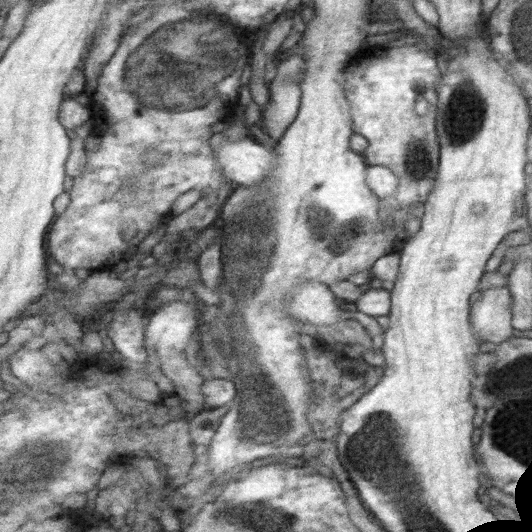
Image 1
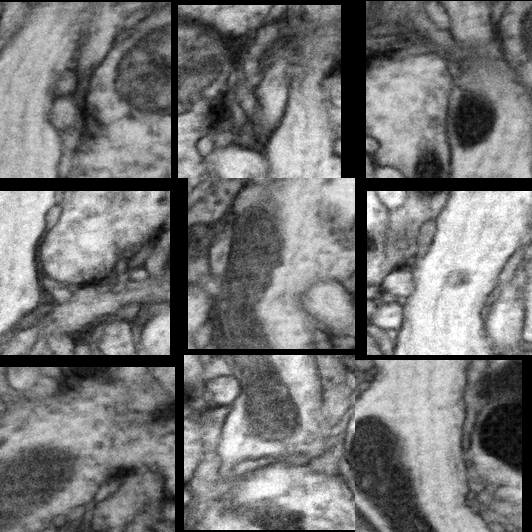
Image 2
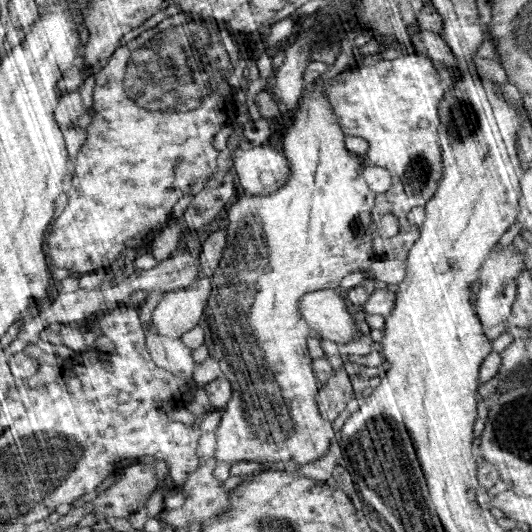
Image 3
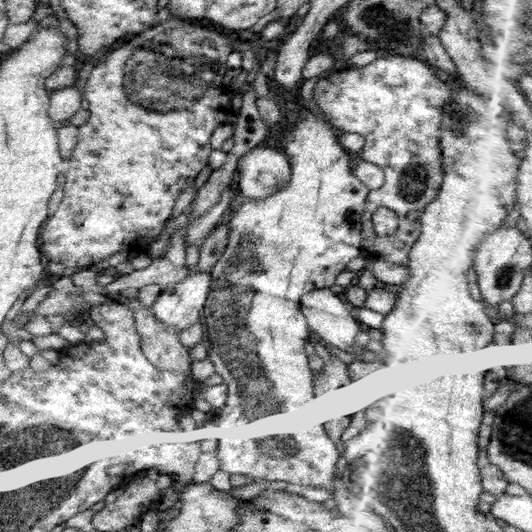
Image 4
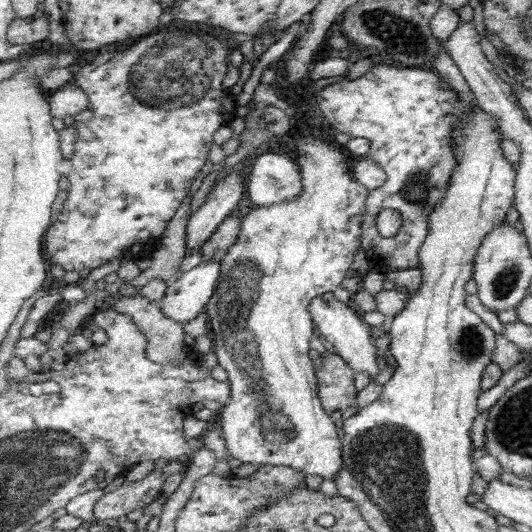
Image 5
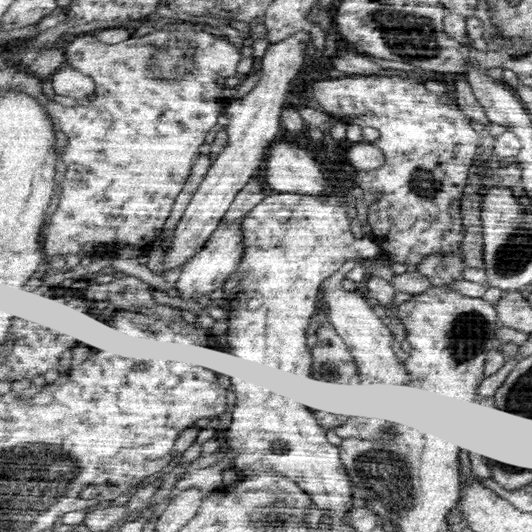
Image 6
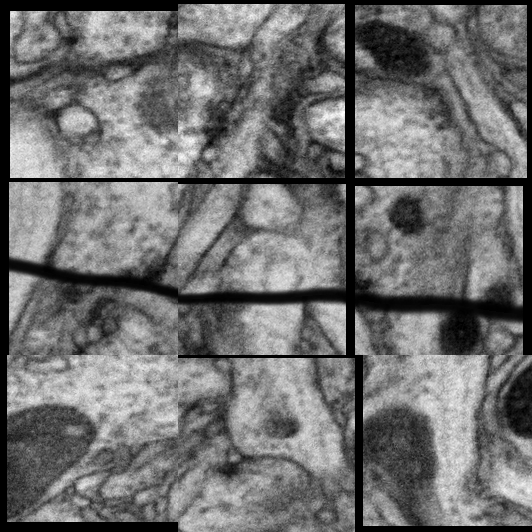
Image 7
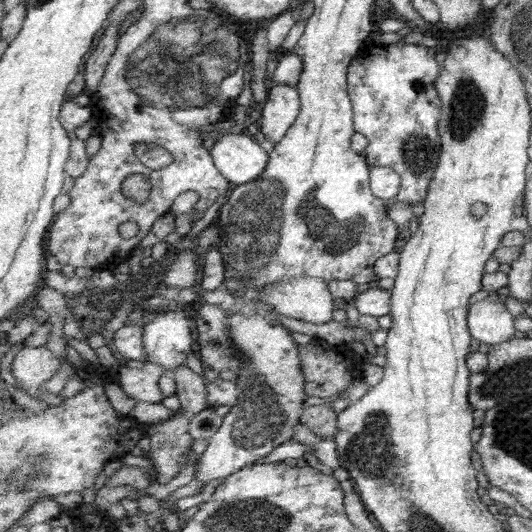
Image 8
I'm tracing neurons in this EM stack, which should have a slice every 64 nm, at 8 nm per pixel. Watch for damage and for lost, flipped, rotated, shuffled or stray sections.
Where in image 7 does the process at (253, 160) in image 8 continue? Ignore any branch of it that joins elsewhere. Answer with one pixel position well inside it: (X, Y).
(269, 204)

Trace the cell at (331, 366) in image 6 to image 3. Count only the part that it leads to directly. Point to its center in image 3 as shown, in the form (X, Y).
(335, 398)

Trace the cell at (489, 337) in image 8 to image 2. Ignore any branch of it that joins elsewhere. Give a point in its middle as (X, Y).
(506, 321)

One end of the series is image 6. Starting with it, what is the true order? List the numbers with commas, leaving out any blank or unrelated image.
6, 7, 5, 4, 3, 2, 1, 8

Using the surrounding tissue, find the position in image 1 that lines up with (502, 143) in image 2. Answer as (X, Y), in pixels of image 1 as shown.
(492, 142)

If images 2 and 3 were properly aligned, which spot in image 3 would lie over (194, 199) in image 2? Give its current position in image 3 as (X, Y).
(184, 205)

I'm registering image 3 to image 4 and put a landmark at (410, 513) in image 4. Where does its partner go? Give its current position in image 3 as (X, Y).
(404, 504)

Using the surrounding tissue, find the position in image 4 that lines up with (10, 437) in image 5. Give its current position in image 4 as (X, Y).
(5, 433)

